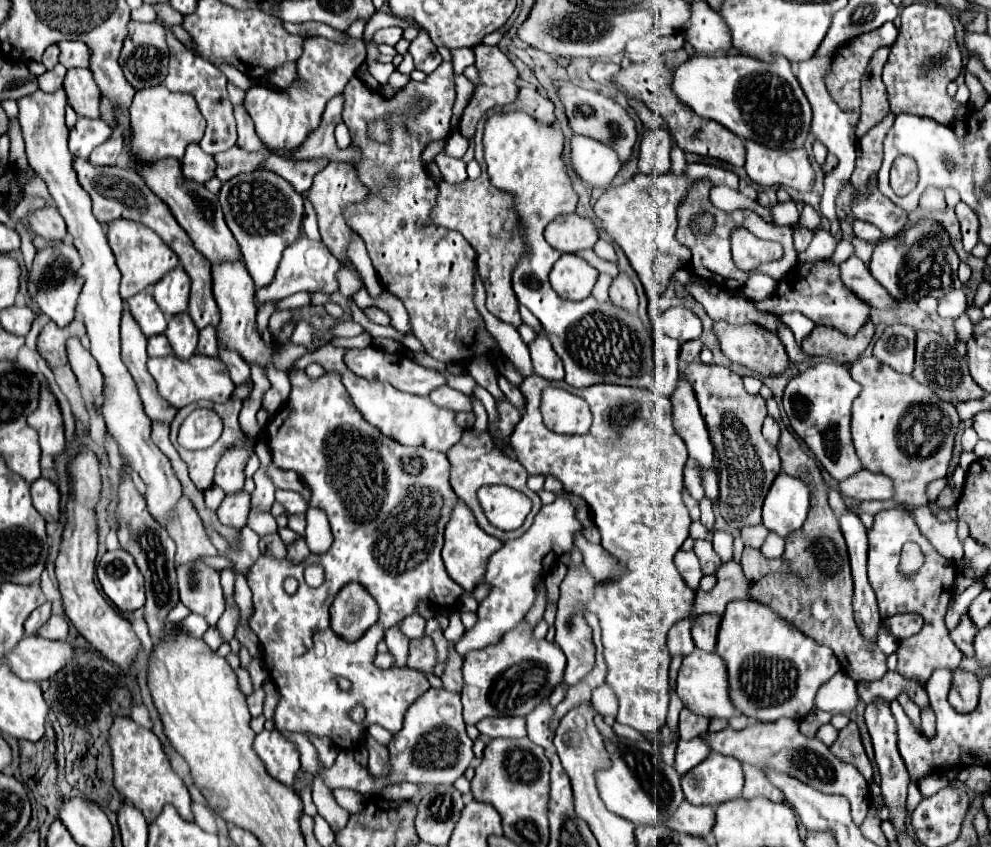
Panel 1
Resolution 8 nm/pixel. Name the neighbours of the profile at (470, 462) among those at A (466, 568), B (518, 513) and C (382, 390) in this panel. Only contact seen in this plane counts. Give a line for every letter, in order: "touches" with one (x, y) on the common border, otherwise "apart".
A: touches (477, 523)
B: touches (512, 489)
C: touches (456, 442)

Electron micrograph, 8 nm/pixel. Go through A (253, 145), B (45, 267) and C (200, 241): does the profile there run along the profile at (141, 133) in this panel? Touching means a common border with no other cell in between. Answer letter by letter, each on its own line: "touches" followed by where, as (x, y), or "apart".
A: apart
B: apart
C: touches (159, 160)

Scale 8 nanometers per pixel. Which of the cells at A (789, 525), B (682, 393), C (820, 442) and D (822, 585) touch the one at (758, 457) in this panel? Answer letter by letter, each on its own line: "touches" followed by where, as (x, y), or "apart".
A: touches (766, 496)
B: touches (700, 413)
C: apart
D: touches (779, 458)

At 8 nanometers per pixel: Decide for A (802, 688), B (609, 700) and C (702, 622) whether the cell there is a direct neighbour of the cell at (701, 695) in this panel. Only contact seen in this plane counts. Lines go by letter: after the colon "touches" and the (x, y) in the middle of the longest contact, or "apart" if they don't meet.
A: touches (727, 680)
B: apart
C: touches (704, 650)

